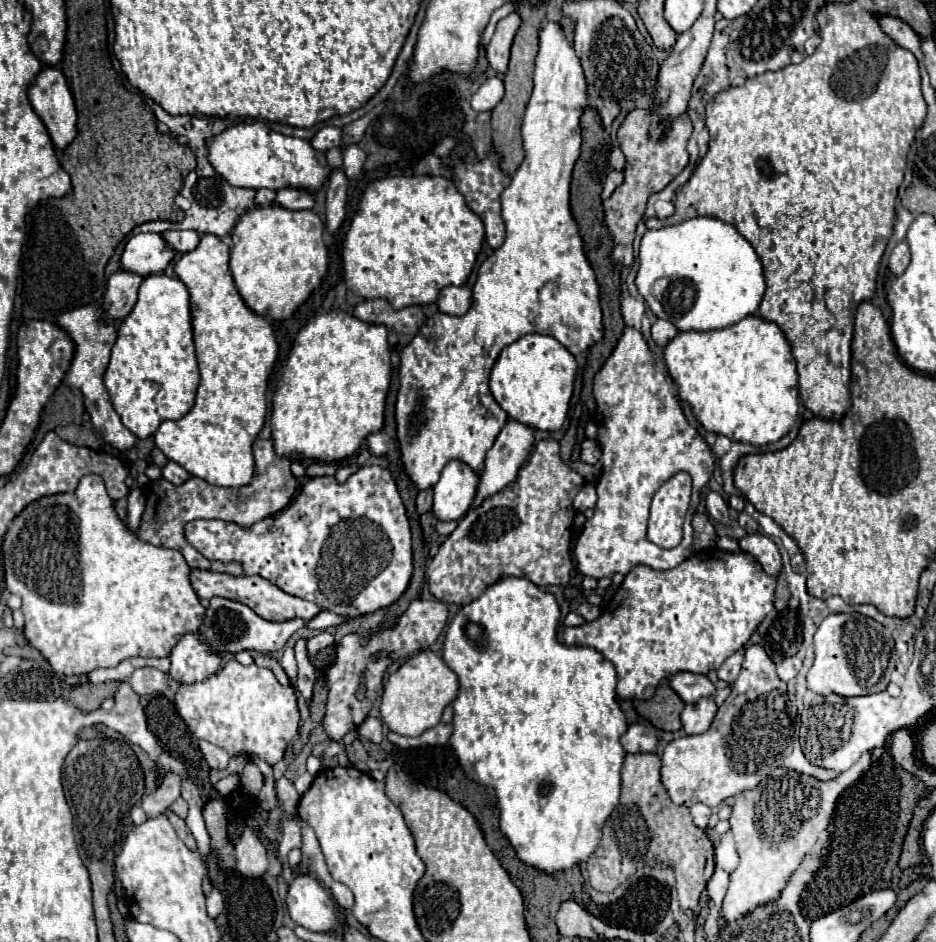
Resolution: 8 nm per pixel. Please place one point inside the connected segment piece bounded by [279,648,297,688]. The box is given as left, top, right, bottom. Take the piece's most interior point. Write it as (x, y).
(288, 662)

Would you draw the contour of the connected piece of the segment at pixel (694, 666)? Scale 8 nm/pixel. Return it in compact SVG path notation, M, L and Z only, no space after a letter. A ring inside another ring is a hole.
M703 550L697 552L695 556L683 560L679 566L671 568L671 570L651 570L649 566L635 566L635 570L629 570L625 574L623 584L617 588L613 600L607 604L607 608L601 612L601 616L595 622L585 622L583 626L575 626L575 628L565 628L563 638L567 646L589 646L595 648L599 654L603 654L609 662L613 662L615 670L617 670L617 698L619 700L631 700L631 698L639 698L639 700L649 700L653 698L655 688L667 680L671 674L677 672L693 672L693 674L707 674L709 670L717 670L725 658L729 658L733 652L737 652L739 648L743 648L749 640L749 636L755 632L755 628L761 624L761 620L773 610L773 598L775 598L775 584L777 580L769 574L765 574L761 570L761 566L757 564L757 560L747 554L747 552L739 552L739 554L731 554L731 552L723 552L723 550Z

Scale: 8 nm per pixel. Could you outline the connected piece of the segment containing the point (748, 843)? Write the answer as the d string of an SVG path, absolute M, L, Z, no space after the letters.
M865 754L855 766L829 782L819 782L805 774L799 776L797 772L779 766L767 778L763 778L755 790L735 796L729 822L737 842L739 864L731 872L729 888L719 912L723 922L739 920L747 916L755 906L777 902L793 872L815 848L819 836L827 830L839 794L851 786L867 766L869 754Z

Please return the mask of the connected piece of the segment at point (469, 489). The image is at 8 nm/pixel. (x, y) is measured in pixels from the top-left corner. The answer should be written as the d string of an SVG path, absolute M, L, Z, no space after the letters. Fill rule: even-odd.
M457 460L449 462L433 488L433 514L437 520L451 522L463 518L475 500L477 484L479 476L467 464Z

